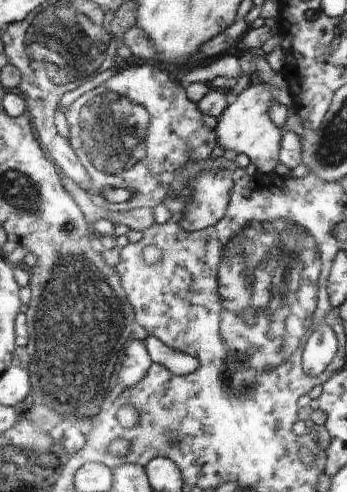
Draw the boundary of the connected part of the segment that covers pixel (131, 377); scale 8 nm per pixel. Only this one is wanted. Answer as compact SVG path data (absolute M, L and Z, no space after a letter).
M132 338L128 343L127 358L120 369L120 380L126 389L138 384L152 363L145 341Z

